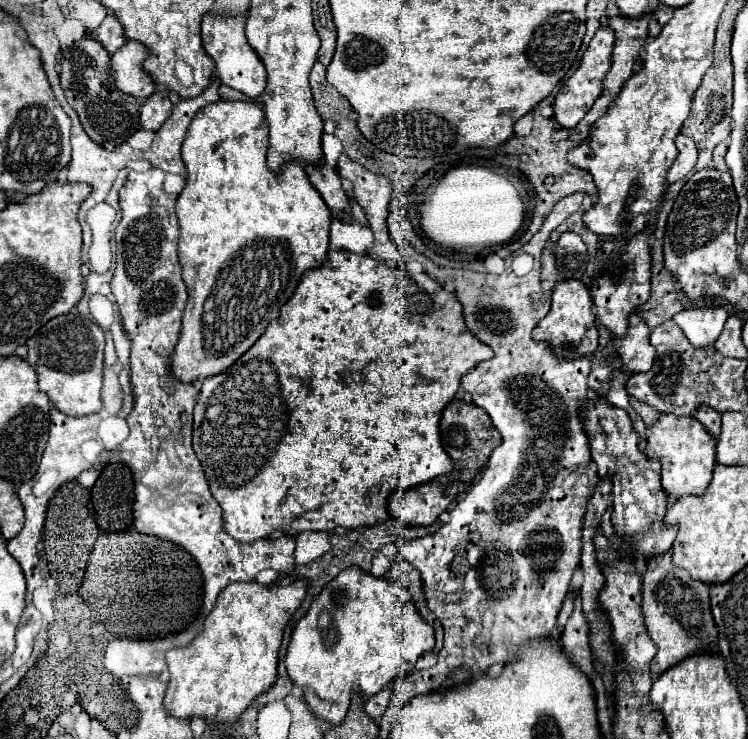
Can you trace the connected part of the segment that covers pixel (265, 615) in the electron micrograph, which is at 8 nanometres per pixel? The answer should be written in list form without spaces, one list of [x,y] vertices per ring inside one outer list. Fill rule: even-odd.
[[[294,578],[288,586],[284,584],[258,584],[258,582],[234,582],[230,588],[224,588],[218,596],[214,610],[208,614],[202,632],[182,648],[172,648],[166,652],[170,666],[170,682],[164,698],[164,708],[168,714],[178,718],[200,716],[208,722],[232,722],[236,720],[248,704],[266,692],[276,682],[278,650],[282,644],[282,632],[290,616],[298,610],[304,594],[306,580]]]

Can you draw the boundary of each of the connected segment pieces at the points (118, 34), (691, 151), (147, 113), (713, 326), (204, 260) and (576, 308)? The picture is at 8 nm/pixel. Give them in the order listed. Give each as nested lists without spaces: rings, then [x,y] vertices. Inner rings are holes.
[[[112,14],[106,16],[102,26],[96,30],[96,40],[100,40],[100,44],[106,48],[108,54],[114,54],[116,50],[120,50],[124,46],[124,42],[126,42],[124,30],[120,28],[120,22],[116,20],[116,16],[112,16]]]
[[[678,134],[676,146],[678,146],[678,158],[674,160],[672,168],[668,170],[668,184],[684,178],[696,166],[696,160],[698,160],[698,148],[692,138]]]
[[[154,92],[140,106],[140,124],[150,132],[158,132],[160,126],[168,120],[170,112],[172,112],[172,102],[168,98],[168,92]]]
[[[702,306],[702,308],[688,308],[674,316],[674,322],[684,330],[688,340],[694,346],[710,346],[718,340],[728,312],[724,306]]]
[[[222,100],[222,102],[206,106],[202,112],[198,112],[198,116],[190,124],[186,142],[182,146],[182,160],[186,164],[188,176],[186,176],[186,186],[184,186],[184,190],[178,196],[178,202],[176,202],[176,216],[178,216],[178,226],[180,226],[178,258],[180,258],[180,266],[182,266],[182,280],[188,288],[188,302],[186,302],[186,310],[184,310],[184,318],[182,318],[182,332],[180,332],[178,344],[176,344],[172,360],[170,360],[172,376],[176,376],[180,382],[190,384],[190,382],[196,382],[200,378],[216,376],[216,374],[222,374],[224,370],[228,370],[264,334],[268,324],[280,316],[280,308],[294,294],[302,274],[308,268],[320,266],[326,258],[328,230],[330,230],[330,222],[332,222],[328,206],[324,204],[322,196],[318,196],[318,190],[310,184],[302,164],[290,162],[282,168],[280,174],[274,174],[274,172],[268,170],[268,166],[266,166],[266,140],[268,140],[268,126],[266,126],[264,110],[258,102]]]
[[[564,280],[554,286],[552,292],[552,308],[534,328],[534,340],[542,340],[552,344],[556,356],[588,356],[598,348],[598,330],[594,304],[588,286],[582,280]]]

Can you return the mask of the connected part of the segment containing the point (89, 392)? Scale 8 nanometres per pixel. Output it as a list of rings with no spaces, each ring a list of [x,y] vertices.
[[[64,314],[52,318],[36,336],[28,340],[28,364],[36,370],[38,374],[38,386],[40,392],[48,394],[50,402],[64,414],[70,416],[86,416],[94,414],[102,408],[100,400],[100,390],[102,390],[102,354],[104,354],[104,332],[88,318],[84,316],[74,316],[74,314]]]

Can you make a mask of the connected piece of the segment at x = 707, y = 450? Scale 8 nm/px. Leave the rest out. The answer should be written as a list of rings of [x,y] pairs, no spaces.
[[[662,414],[654,426],[646,432],[646,454],[648,458],[662,462],[662,488],[668,496],[702,494],[712,480],[716,462],[716,438],[694,418],[694,416],[672,416]]]

